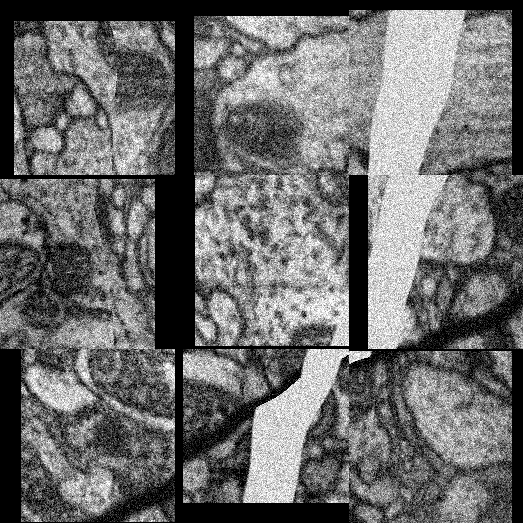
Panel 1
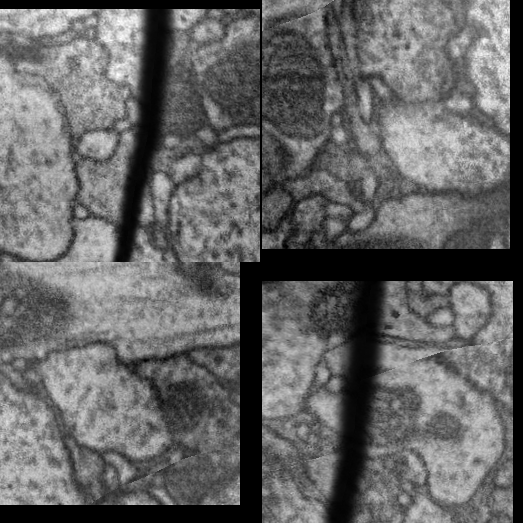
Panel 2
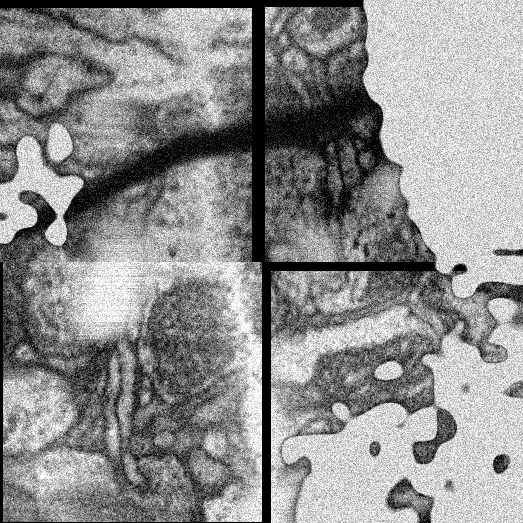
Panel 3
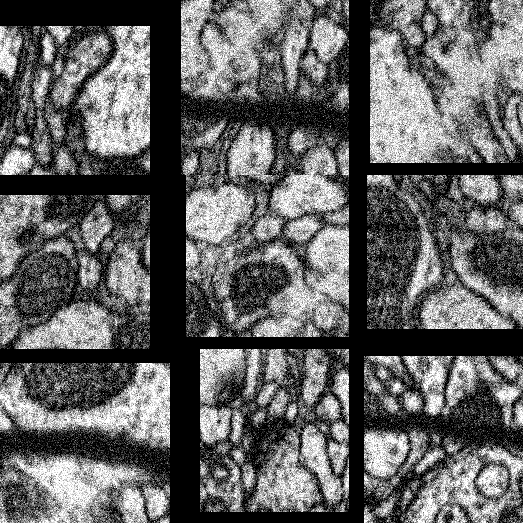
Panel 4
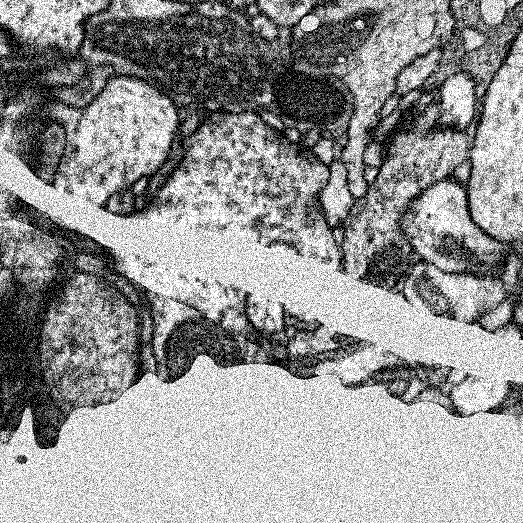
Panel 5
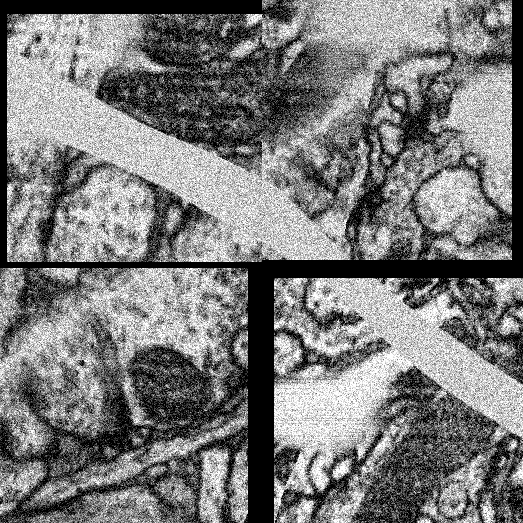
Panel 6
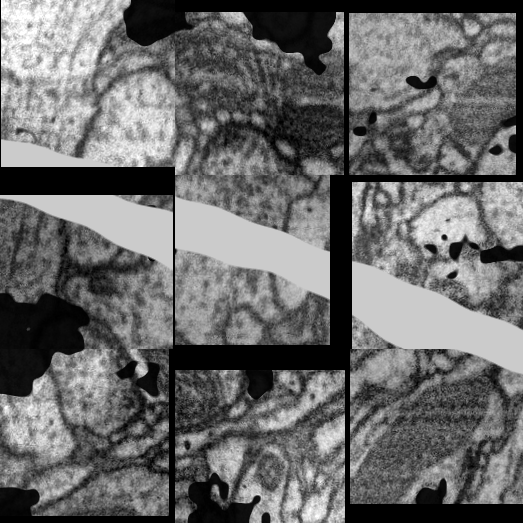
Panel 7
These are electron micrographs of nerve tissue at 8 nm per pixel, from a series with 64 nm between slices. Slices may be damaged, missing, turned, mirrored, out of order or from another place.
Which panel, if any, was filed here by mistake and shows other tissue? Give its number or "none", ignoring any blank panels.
4

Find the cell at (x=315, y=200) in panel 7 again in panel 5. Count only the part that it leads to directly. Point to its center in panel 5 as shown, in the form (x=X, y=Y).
(x=336, y=199)

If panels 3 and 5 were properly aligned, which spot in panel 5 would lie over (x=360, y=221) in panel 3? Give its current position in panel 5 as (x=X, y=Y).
(x=365, y=225)

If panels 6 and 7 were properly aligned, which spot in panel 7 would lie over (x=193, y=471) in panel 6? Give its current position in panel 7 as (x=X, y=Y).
(x=202, y=475)

